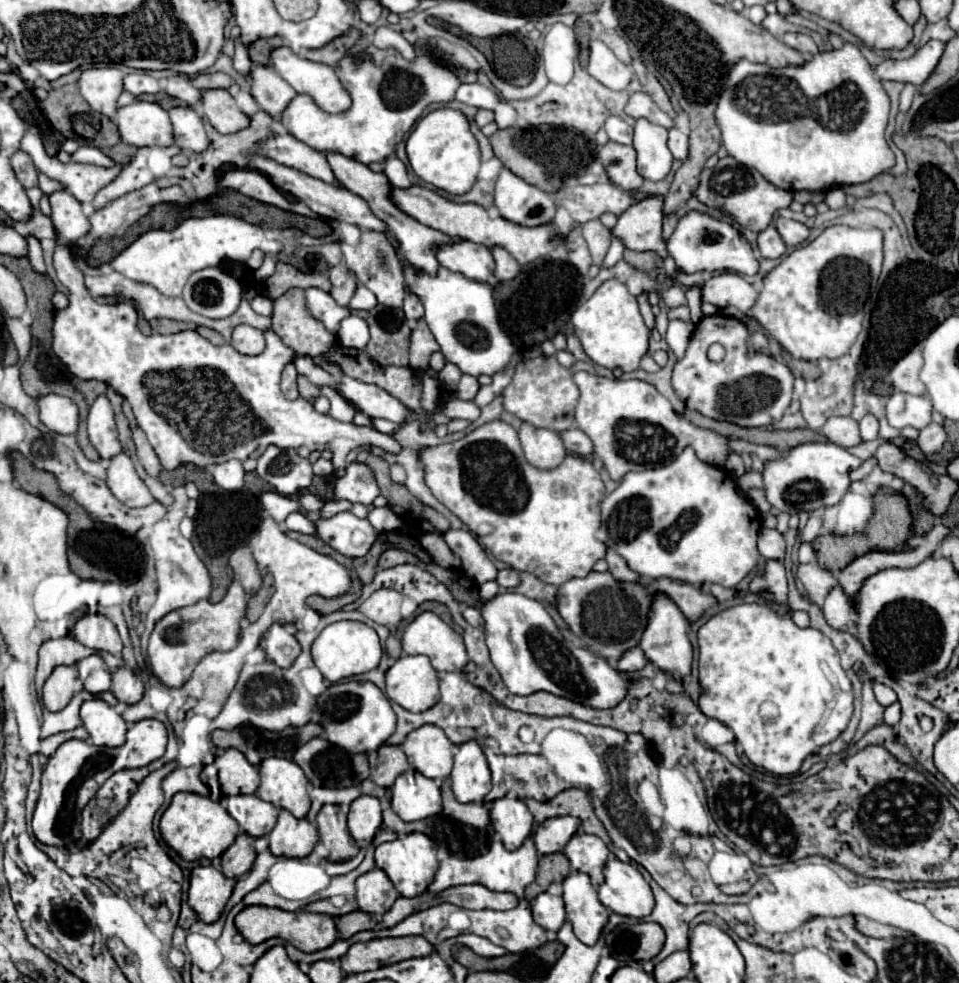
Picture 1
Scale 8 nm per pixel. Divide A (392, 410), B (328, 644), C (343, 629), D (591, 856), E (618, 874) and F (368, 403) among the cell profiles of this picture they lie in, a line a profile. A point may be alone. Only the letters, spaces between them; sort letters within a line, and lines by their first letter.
A F
B C
D
E

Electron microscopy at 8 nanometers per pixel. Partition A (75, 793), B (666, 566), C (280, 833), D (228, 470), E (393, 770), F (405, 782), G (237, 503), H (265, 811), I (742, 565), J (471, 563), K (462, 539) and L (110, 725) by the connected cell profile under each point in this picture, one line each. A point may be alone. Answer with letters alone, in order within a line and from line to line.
A
B I
C
D
E
F
G
H
J K
L

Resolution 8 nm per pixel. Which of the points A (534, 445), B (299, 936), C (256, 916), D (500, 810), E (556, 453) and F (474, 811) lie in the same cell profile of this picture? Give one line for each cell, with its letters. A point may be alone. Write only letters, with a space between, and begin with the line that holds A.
A E
B C
D
F

